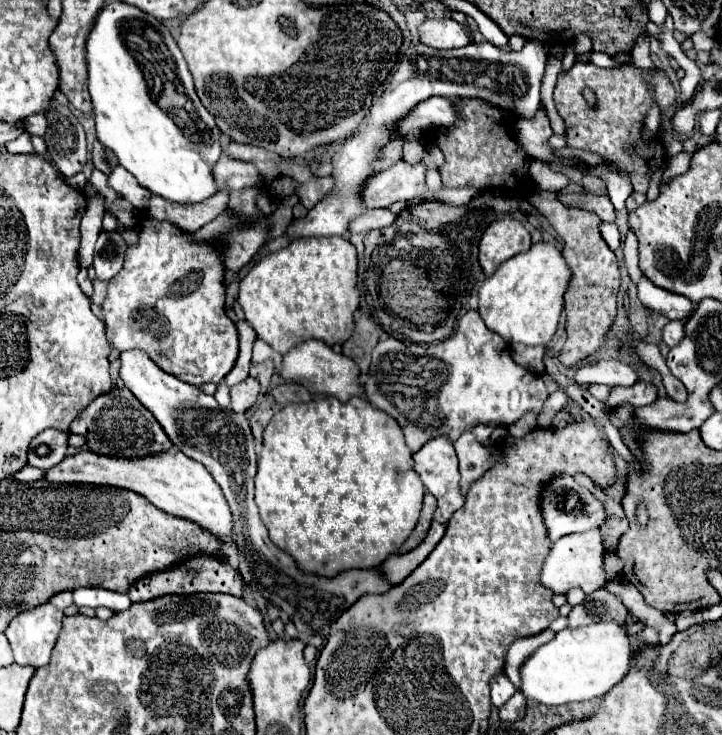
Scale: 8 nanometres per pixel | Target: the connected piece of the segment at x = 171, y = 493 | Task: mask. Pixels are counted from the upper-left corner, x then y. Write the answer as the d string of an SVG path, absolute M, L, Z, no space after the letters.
M85 450L65 456L63 462L53 466L51 470L45 470L43 480L57 484L103 484L133 490L143 494L163 512L187 518L207 528L211 534L227 544L233 542L231 510L227 506L227 500L223 498L223 492L219 490L219 484L211 478L211 474L207 474L207 468L201 462L187 458L183 452L159 452L145 458L115 458Z

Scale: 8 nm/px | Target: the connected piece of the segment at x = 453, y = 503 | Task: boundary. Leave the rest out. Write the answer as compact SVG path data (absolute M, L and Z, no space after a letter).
M441 436L441 438L433 438L431 442L427 442L419 452L413 454L413 462L415 462L415 472L421 476L427 492L431 492L437 498L437 510L435 510L435 520L441 524L447 524L449 518L453 516L453 512L457 512L465 500L461 496L461 488L459 488L459 462L457 462L457 454L453 444Z

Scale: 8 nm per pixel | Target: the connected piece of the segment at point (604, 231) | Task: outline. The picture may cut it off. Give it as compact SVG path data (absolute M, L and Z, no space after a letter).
M601 222L601 224L599 224L599 232L601 232L603 240L607 242L607 246L609 246L611 250L619 248L619 230L617 230L617 226L615 226L615 224Z

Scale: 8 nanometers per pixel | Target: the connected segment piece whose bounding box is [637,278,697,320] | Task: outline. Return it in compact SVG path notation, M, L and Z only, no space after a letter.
M641 278L641 282L637 284L637 290L639 290L639 300L647 308L667 316L669 320L685 320L697 308L697 304L693 304L689 298L659 290L655 284L647 282L647 278Z

